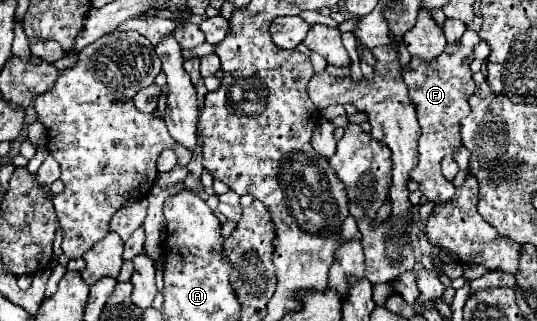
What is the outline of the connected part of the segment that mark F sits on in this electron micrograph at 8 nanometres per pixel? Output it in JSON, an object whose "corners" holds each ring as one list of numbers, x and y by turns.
{"corners":[[467,28,459,44,447,46,445,52,437,56,437,60,433,60,433,64,421,64,421,60,413,58,411,64,403,70,403,80,409,88,409,96,415,104,417,120,421,126,421,140,417,148,419,164,413,170,411,178,419,182,419,190,431,204,447,204,455,194,455,186,441,176,441,160,461,146,461,120,469,114,469,98,475,92,475,82,469,70,469,64,473,60,471,52,479,40,481,38,477,36,477,32]]}

